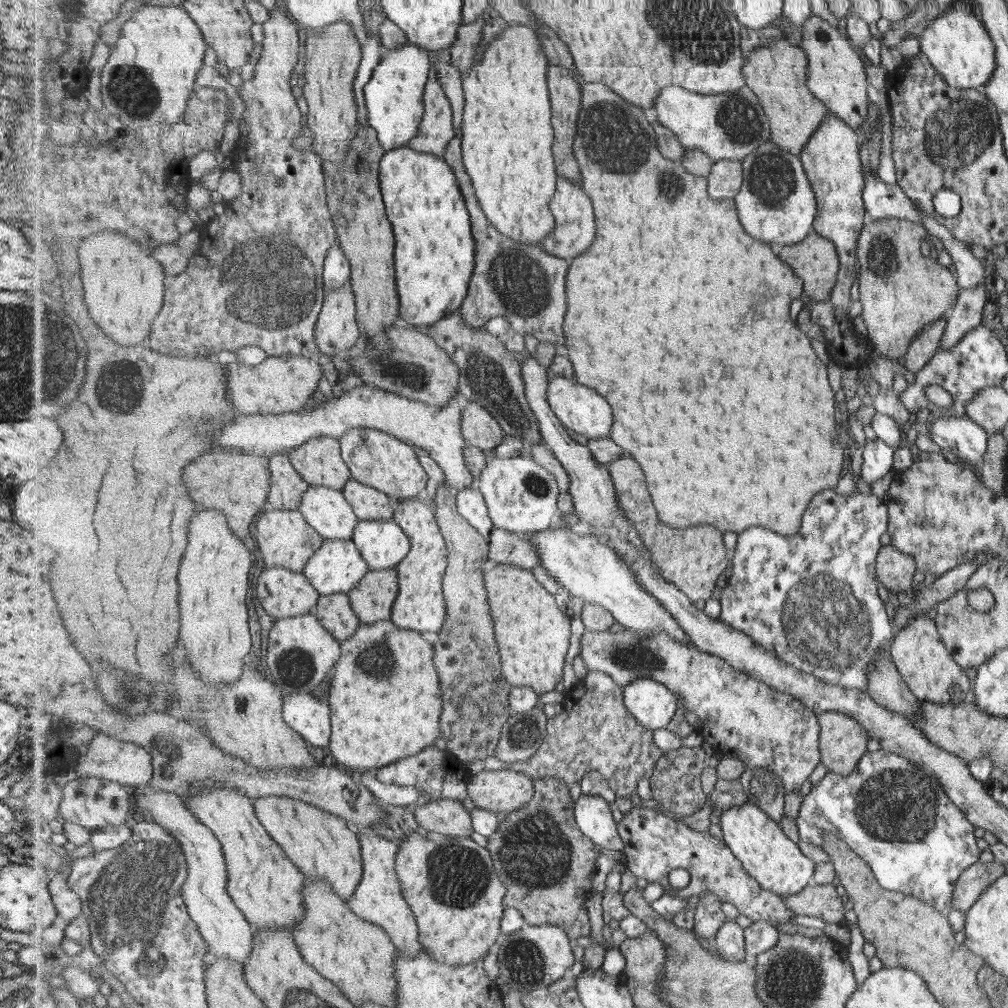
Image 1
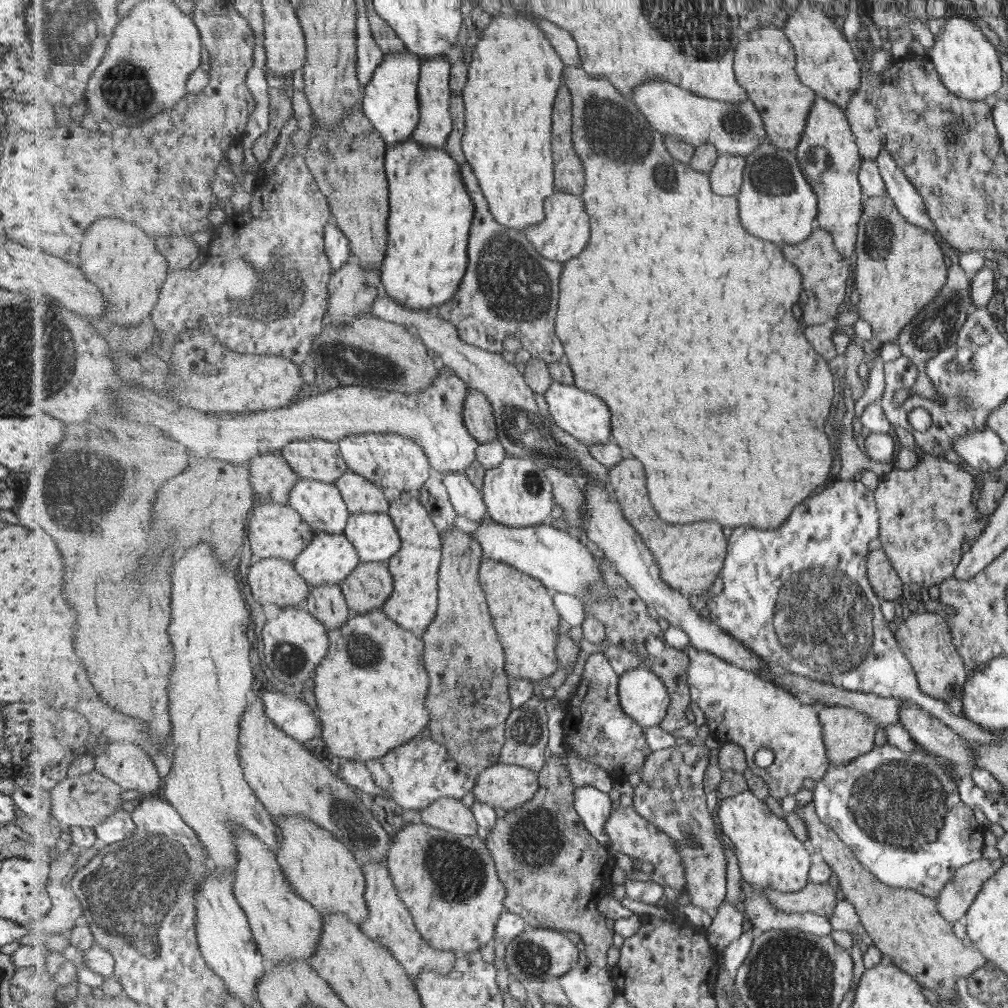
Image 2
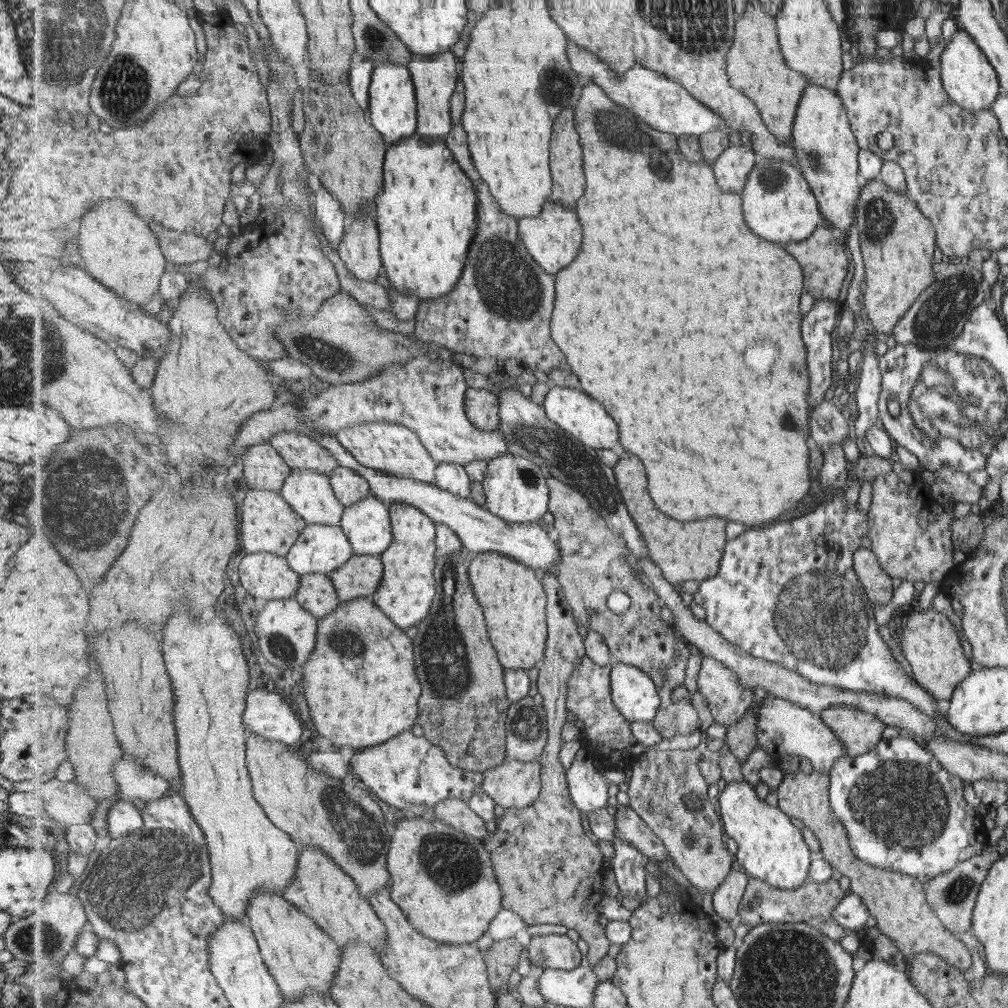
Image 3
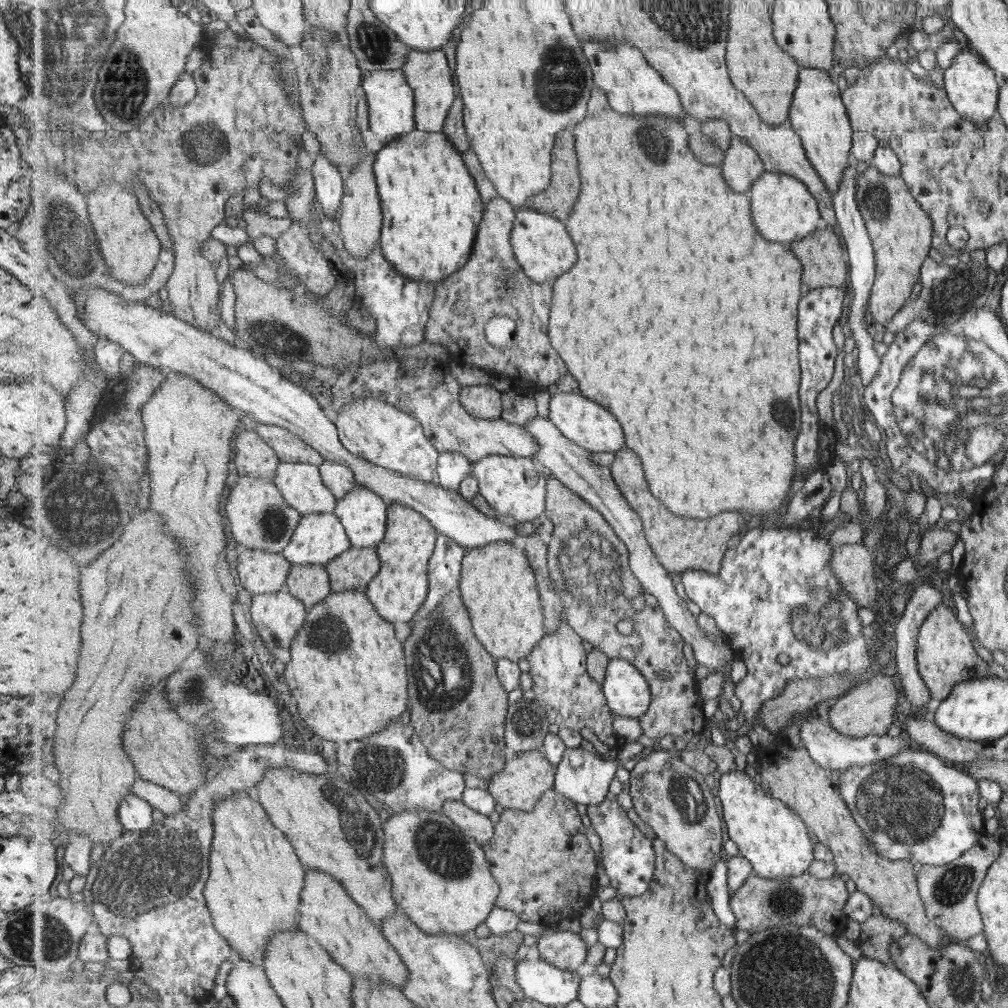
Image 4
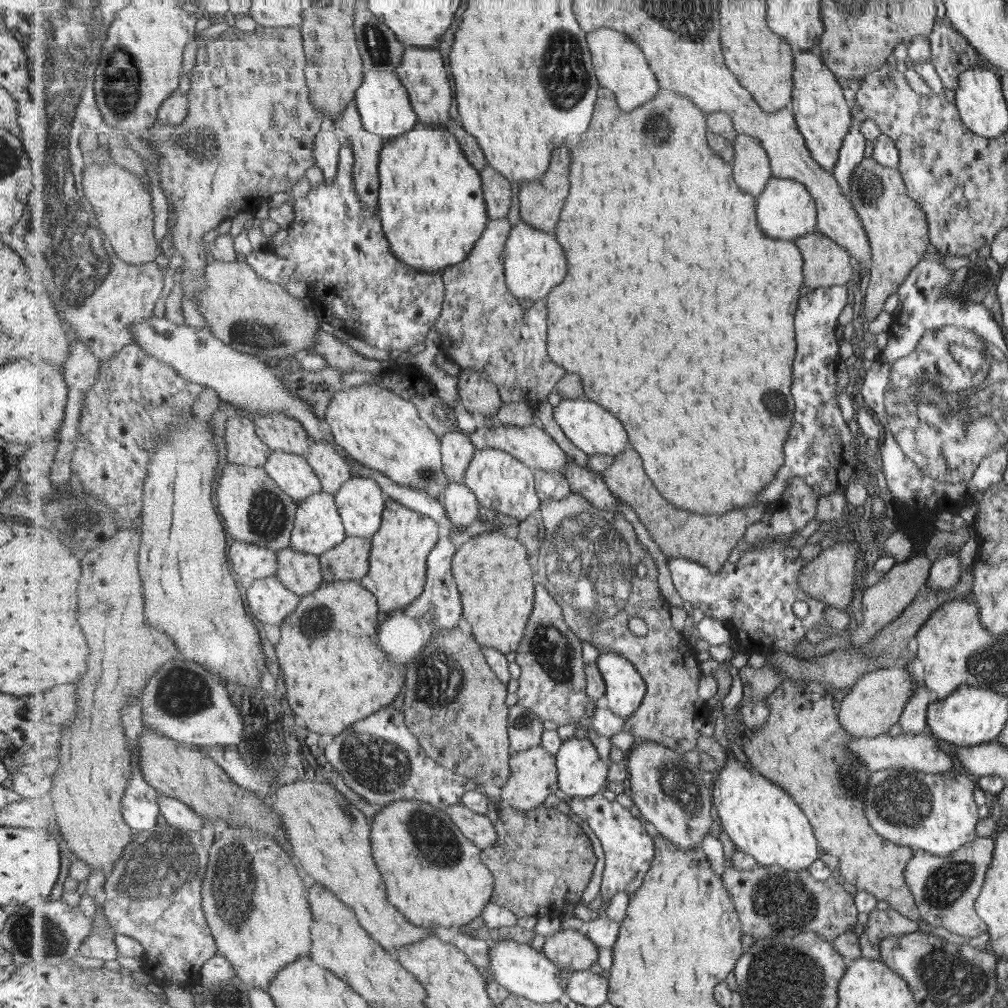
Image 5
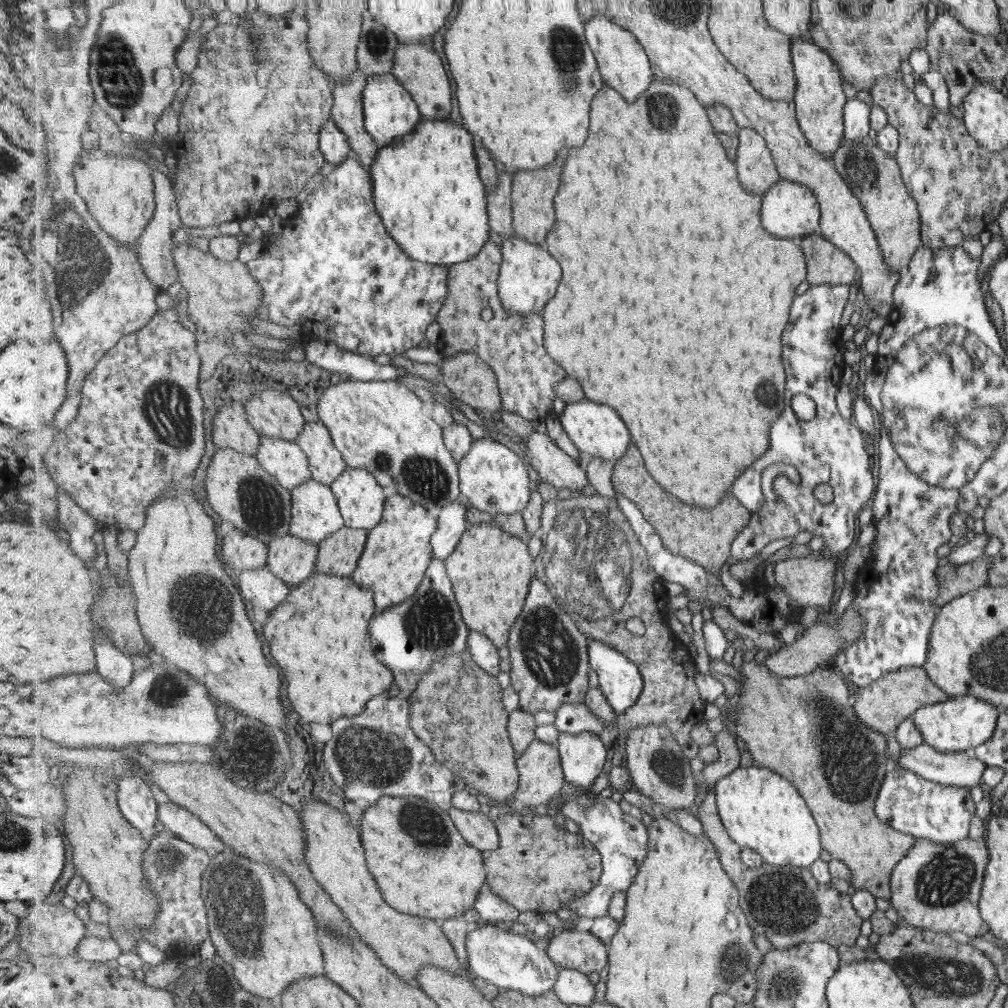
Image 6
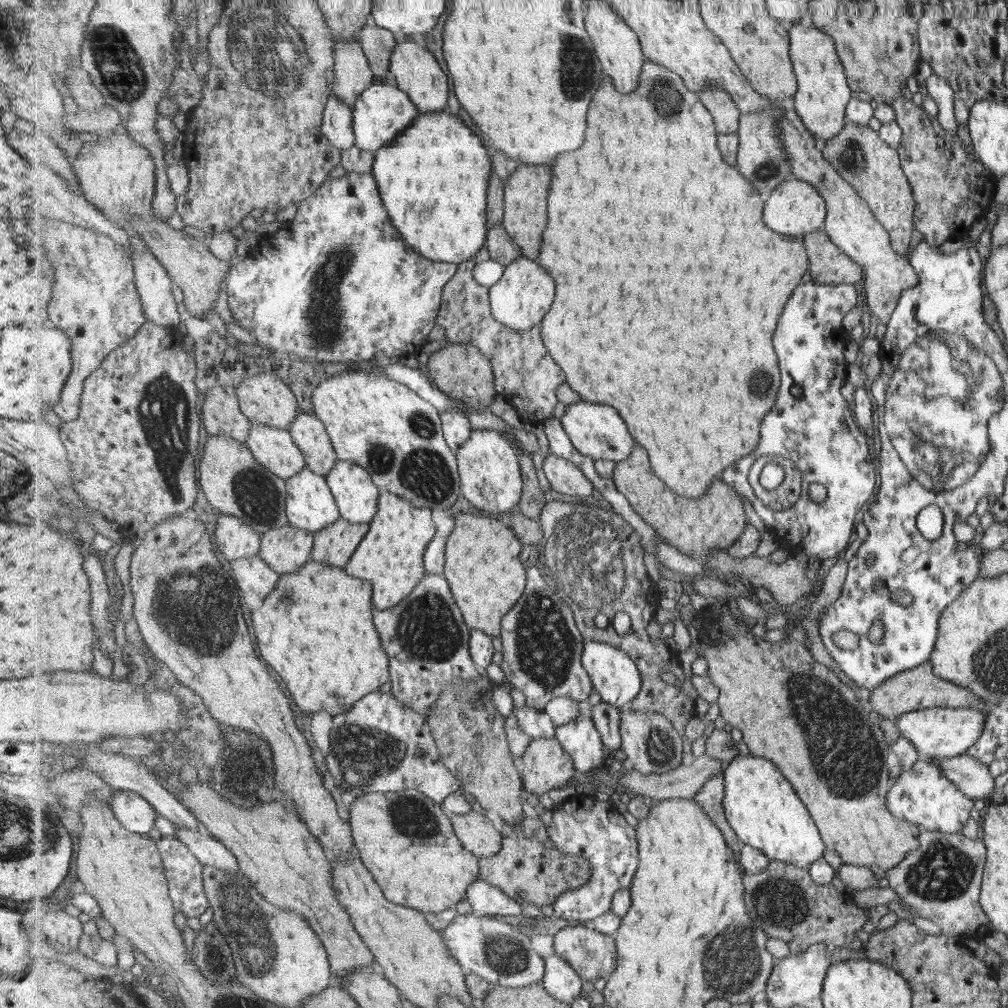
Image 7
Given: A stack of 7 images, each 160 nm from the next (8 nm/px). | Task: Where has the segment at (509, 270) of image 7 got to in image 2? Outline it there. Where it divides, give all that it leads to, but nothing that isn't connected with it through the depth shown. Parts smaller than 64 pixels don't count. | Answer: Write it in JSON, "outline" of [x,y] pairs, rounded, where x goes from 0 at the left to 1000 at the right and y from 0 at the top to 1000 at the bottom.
{"outline":[[[551,190],[541,198],[541,218],[526,224],[521,229],[524,237],[540,256],[560,261],[578,250],[582,240],[586,238],[586,220],[580,210],[580,202],[574,194],[563,190]]]}

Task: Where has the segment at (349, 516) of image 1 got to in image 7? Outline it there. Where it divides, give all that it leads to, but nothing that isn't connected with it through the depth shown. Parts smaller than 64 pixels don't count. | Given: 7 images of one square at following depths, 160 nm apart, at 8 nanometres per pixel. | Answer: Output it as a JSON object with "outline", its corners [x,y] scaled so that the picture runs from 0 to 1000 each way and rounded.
{"outline":[[[250,420],[250,428],[243,440],[259,460],[281,476],[295,472],[304,463],[302,448],[290,434],[288,426]]]}

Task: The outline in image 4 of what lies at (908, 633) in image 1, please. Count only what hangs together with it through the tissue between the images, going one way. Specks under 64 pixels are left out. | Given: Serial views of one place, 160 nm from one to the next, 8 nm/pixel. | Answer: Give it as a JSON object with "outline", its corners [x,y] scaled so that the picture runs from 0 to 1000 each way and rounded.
{"outline":[[[935,598],[928,600],[922,606],[922,610],[916,614],[916,618],[911,624],[908,655],[912,671],[923,687],[923,696],[920,700],[925,704],[943,688],[944,682],[949,678],[964,673],[985,671],[981,668],[981,660],[975,657],[973,653],[969,653],[971,659],[965,667],[965,639],[963,639],[963,633],[959,631],[956,620],[947,613],[945,605]]]}

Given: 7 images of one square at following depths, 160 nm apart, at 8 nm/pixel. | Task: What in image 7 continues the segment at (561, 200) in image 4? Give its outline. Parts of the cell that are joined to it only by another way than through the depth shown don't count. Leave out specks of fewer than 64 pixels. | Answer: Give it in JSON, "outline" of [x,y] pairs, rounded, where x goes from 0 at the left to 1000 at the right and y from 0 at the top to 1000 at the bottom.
{"outline":[[[513,162],[510,171],[501,180],[500,225],[518,246],[518,252],[529,258],[537,254],[537,242],[541,234],[542,222],[545,222],[545,187],[549,181],[549,162],[521,163]]]}

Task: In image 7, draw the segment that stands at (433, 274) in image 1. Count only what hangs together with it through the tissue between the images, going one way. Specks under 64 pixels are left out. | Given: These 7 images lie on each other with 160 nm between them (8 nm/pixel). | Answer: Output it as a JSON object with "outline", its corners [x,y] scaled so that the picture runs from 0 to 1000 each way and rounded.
{"outline":[[[444,109],[430,110],[427,112],[416,112],[407,127],[396,135],[390,144],[378,146],[376,150],[372,151],[373,158],[368,172],[373,177],[382,206],[389,216],[389,221],[397,228],[402,240],[415,251],[423,254],[426,258],[455,263],[458,260],[467,259],[470,254],[473,254],[473,250],[477,250],[484,241],[484,192],[486,189],[489,163],[487,162],[487,155],[485,155],[485,151],[483,151],[483,147],[481,147],[481,143],[479,143],[479,139],[481,139],[481,137],[473,135],[473,132],[471,133],[471,131],[457,119],[454,113],[446,113]]]}

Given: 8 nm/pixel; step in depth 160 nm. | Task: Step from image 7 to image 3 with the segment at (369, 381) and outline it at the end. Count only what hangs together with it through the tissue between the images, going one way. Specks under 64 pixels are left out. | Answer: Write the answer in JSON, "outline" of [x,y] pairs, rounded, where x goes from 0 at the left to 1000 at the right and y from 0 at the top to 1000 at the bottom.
{"outline":[[[364,418],[360,421],[339,425],[333,431],[342,444],[363,463],[374,465],[384,472],[429,479],[433,476],[435,458],[420,440],[417,433],[405,423],[388,418]]]}

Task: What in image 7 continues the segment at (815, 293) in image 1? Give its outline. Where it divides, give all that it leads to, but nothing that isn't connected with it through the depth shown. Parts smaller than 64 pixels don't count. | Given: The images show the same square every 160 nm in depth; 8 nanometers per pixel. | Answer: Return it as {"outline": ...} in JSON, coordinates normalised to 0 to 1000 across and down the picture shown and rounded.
{"outline":[[[818,228],[796,235],[804,256],[806,278],[814,282],[848,282],[856,276],[856,268],[850,259],[838,252]]]}

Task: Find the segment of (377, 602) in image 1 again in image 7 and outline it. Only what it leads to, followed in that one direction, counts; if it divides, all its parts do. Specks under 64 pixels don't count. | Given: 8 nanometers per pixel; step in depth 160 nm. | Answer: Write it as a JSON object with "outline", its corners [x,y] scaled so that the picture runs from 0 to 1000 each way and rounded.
{"outline":[[[338,514],[313,529],[309,554],[331,563],[342,563],[366,527],[367,519],[349,519]]]}

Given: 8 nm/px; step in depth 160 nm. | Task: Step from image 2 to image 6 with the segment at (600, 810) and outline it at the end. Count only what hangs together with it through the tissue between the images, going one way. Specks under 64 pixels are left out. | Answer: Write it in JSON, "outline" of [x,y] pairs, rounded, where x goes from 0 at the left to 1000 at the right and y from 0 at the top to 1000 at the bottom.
{"outline":[[[589,726],[556,727],[553,741],[556,744],[562,776],[572,782],[584,782],[598,768],[602,758],[602,741]]]}

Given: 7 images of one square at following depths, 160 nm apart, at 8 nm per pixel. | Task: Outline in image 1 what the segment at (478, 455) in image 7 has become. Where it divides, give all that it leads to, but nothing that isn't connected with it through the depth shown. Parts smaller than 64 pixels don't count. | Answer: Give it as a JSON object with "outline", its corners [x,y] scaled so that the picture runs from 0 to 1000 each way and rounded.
{"outline":[[[518,450],[501,455],[495,454],[495,451],[485,453],[473,484],[479,490],[493,524],[528,530],[549,524],[557,512],[553,504],[557,484],[552,473],[527,453]]]}

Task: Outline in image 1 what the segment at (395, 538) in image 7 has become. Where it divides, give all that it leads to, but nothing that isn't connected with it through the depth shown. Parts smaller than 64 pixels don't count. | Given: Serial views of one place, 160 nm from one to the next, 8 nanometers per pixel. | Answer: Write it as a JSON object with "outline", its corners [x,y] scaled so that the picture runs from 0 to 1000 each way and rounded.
{"outline":[[[414,495],[393,498],[391,517],[406,533],[409,547],[392,563],[397,586],[390,601],[389,617],[398,623],[414,627],[437,627],[445,613],[440,592],[440,571],[444,563],[445,544],[438,528],[436,514],[424,500]]]}

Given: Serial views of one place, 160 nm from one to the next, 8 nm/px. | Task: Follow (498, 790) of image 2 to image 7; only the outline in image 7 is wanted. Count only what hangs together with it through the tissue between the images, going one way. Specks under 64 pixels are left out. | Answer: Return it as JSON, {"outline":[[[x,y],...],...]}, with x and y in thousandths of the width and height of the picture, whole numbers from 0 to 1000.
{"outline":[[[528,733],[516,757],[521,786],[535,790],[559,782],[570,770],[570,754],[553,734]]]}

